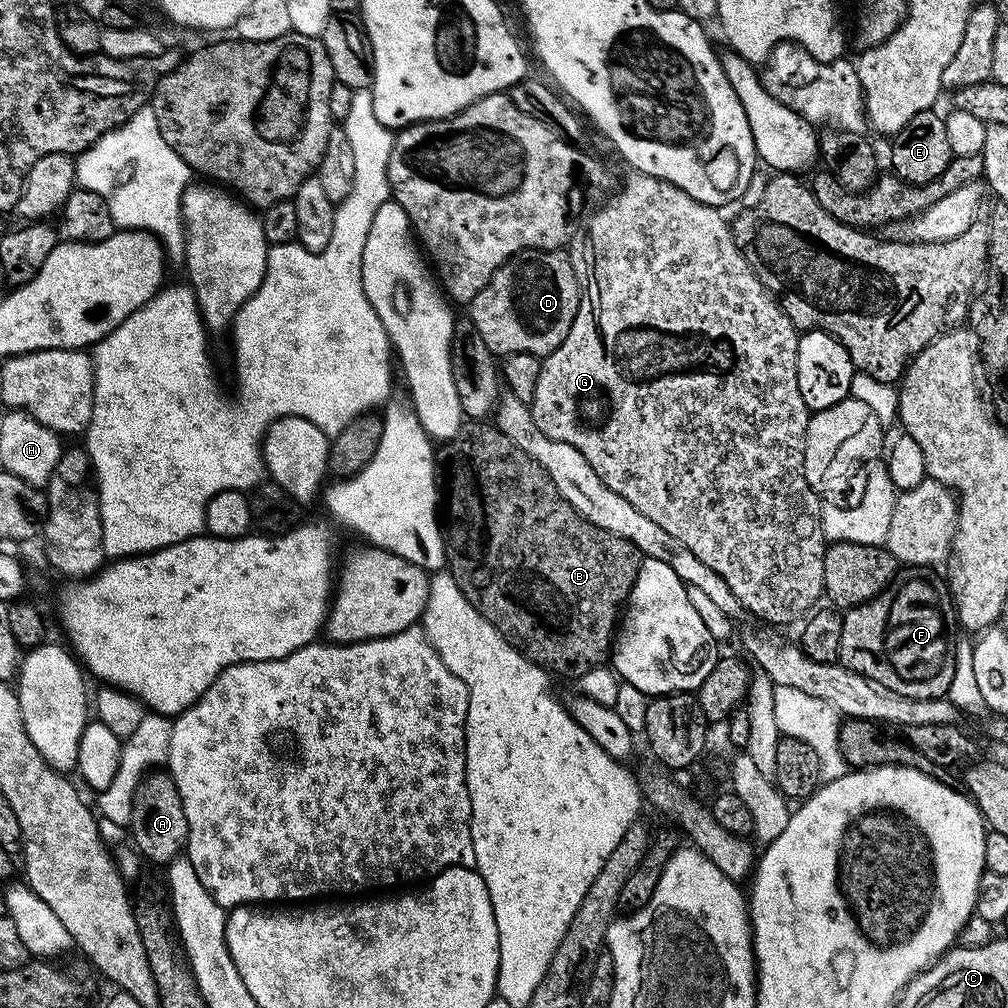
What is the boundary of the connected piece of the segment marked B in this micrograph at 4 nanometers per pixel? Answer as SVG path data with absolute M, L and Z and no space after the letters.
M472 422L460 429L459 434L439 449L438 460L442 465L442 492L448 495L448 501L443 501L442 515L439 517L441 529L444 533L444 559L447 571L458 582L470 603L481 612L501 634L517 649L532 661L540 665L549 673L557 672L560 676L578 676L584 678L592 668L599 668L609 659L610 649L618 631L618 621L622 616L622 609L632 595L632 587L638 578L638 570L642 559L641 552L626 538L618 537L608 530L599 529L594 523L587 521L568 502L562 498L550 474L539 465L539 462L525 450L520 450L499 429L488 422Z

